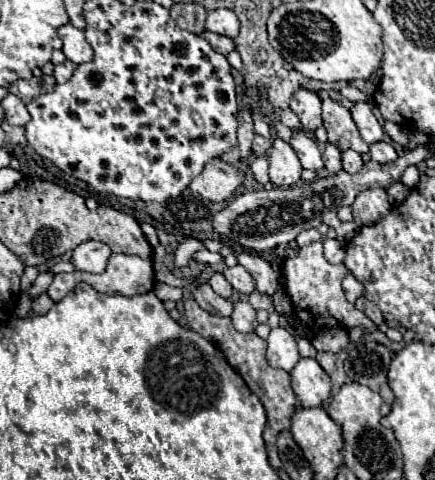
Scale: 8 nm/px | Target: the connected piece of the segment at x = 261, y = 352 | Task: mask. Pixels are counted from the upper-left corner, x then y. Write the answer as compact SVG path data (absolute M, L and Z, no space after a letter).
M193 299L185 301L185 315L187 315L187 321L189 321L191 329L195 329L205 339L213 341L223 351L229 365L243 377L247 387L259 397L261 405L267 405L267 423L271 425L271 429L275 433L279 433L283 429L289 429L291 427L291 409L287 405L297 405L297 397L291 391L289 373L283 371L283 369L269 367L269 363L265 359L267 343L263 339L259 339L255 333L245 333L243 335L243 333L235 331L229 317L217 317L217 315L207 313Z

